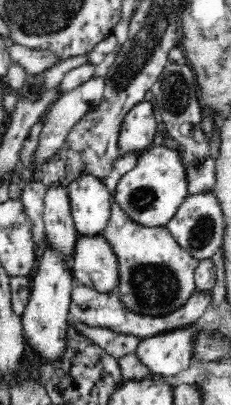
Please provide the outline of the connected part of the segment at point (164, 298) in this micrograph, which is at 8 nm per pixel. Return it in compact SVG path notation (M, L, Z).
M122 153L113 163L108 175L104 177L105 184L113 196L111 197L111 214L102 234L112 246L119 263L118 283L111 289L111 293L118 296L124 307L140 316L167 317L184 305L192 292L196 290L195 267L197 260L176 241L167 224L146 226L138 223L116 200L114 195L116 195L118 181L136 166L140 155L142 153Z

